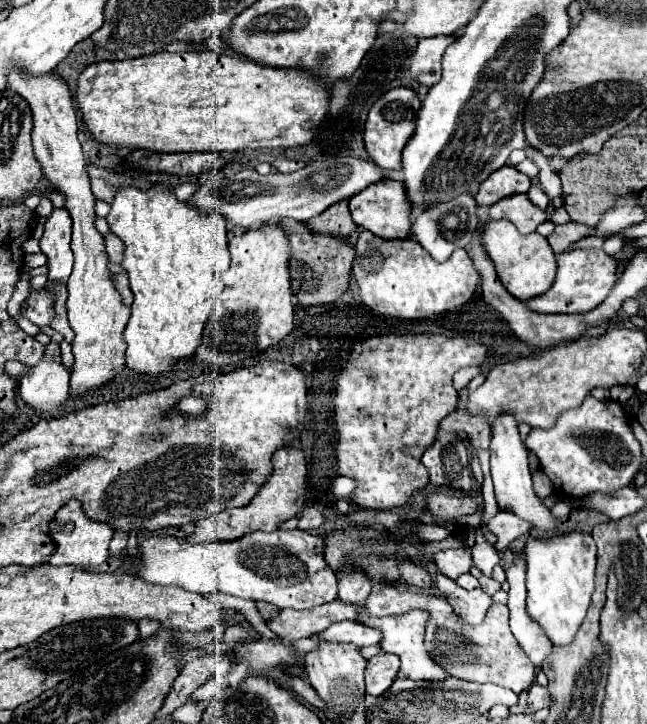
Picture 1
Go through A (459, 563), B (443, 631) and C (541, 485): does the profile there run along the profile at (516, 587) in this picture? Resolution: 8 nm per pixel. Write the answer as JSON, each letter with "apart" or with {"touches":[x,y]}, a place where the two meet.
{"A":"apart","B":{"touches":[516,639]},"C":"apart"}

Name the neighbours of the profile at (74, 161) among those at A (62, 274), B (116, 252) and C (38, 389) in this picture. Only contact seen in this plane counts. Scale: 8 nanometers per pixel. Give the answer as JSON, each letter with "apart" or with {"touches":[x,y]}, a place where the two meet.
{"A":{"touches":[70,242]},"B":{"touches":[107,255]},"C":{"touches":[68,382]}}

